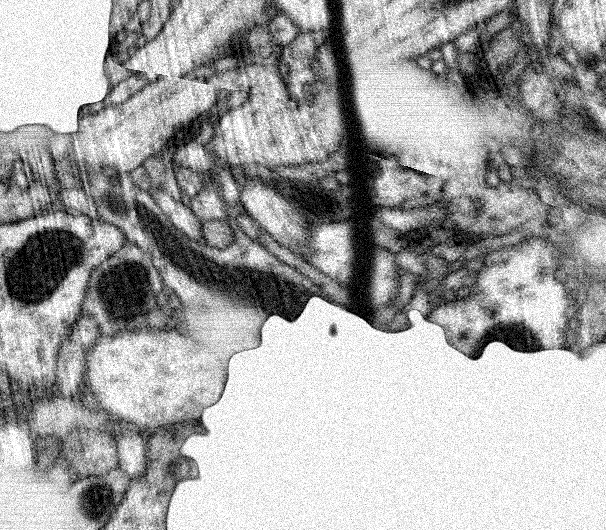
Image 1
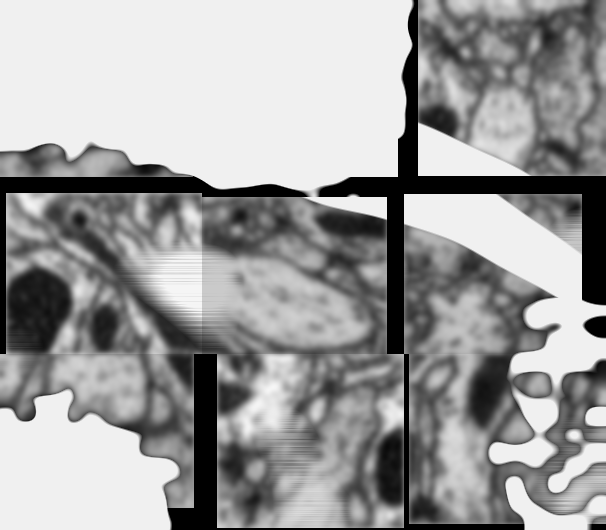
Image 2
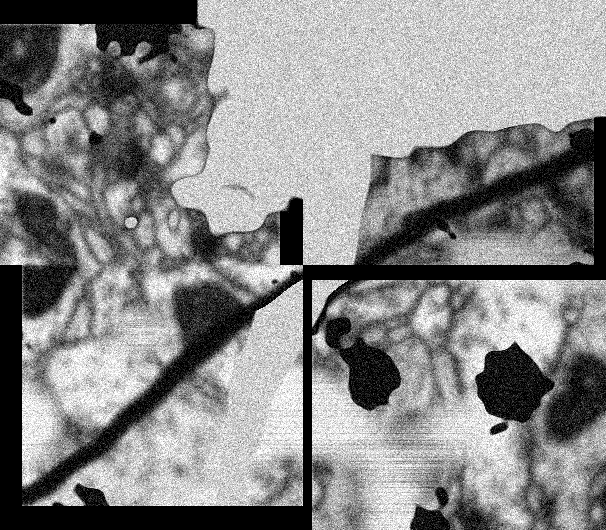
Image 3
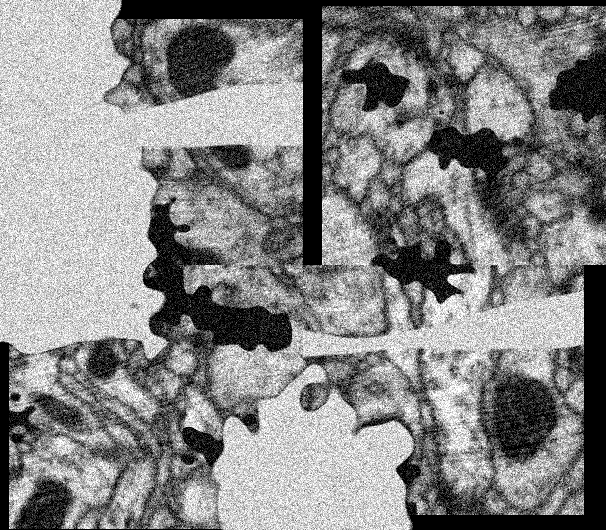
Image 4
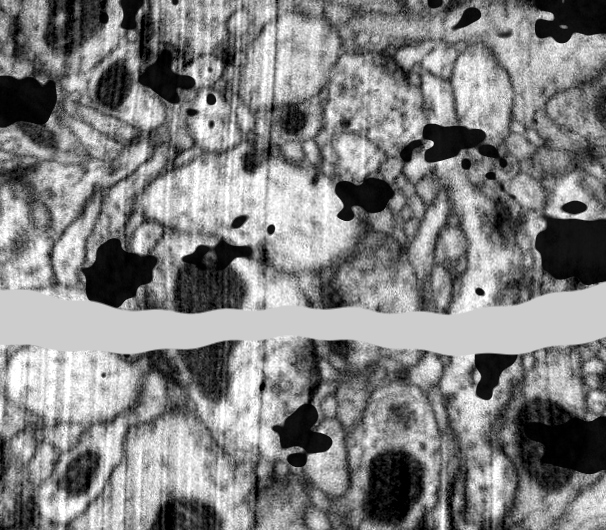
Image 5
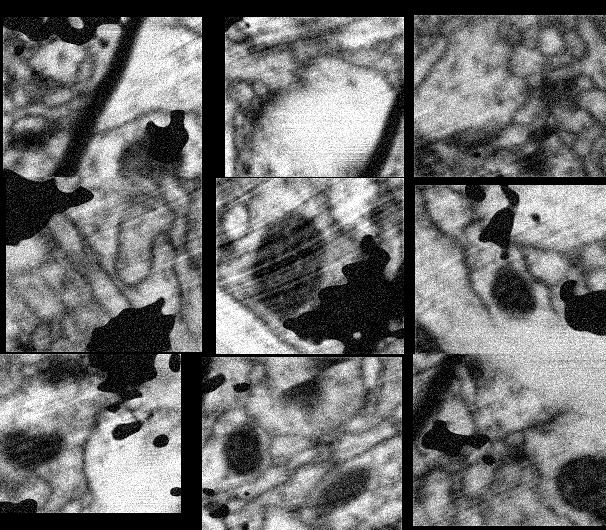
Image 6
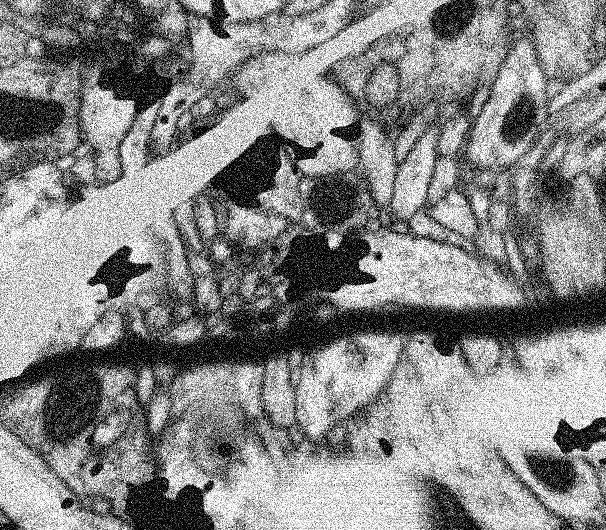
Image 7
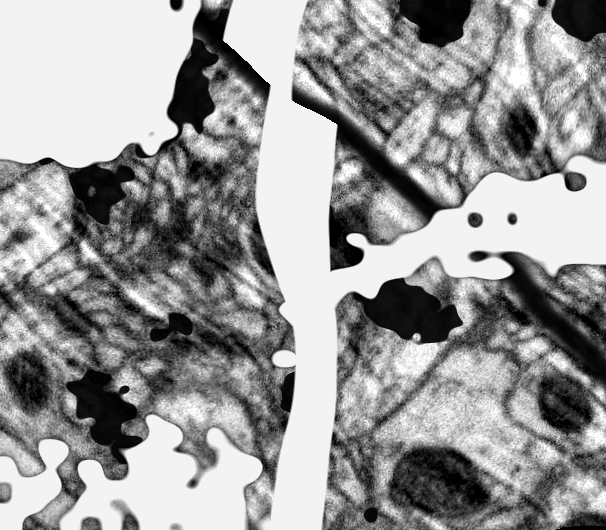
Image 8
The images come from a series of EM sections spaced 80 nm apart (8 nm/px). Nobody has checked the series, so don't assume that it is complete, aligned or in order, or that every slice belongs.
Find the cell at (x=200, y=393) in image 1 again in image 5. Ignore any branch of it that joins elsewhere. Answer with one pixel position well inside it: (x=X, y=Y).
(x=71, y=380)

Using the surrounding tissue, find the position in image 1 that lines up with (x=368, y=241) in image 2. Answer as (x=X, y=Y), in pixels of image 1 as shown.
(x=399, y=182)

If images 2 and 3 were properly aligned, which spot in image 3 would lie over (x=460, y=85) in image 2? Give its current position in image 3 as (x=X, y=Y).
(x=464, y=177)

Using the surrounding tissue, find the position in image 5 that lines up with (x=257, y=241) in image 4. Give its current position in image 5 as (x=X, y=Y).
(x=238, y=492)

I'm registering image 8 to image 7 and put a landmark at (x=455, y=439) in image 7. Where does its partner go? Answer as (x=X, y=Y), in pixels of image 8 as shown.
(x=477, y=415)

